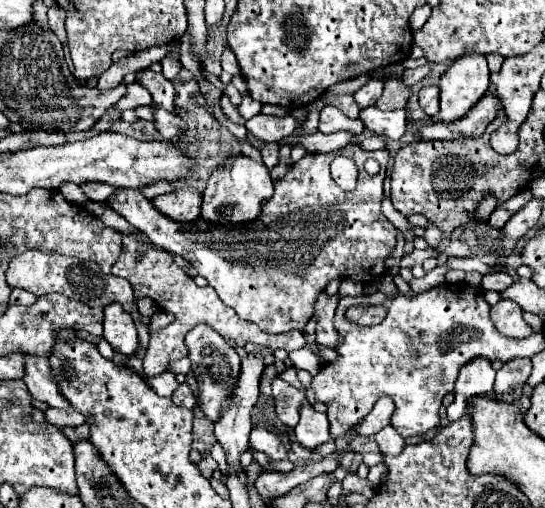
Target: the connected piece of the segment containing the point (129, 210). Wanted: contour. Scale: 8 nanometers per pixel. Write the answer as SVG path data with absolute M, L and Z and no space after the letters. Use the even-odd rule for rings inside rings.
M350 143L340 151L332 151L326 155L306 153L288 169L284 179L274 183L274 197L264 203L260 219L232 229L206 223L202 217L194 223L174 223L166 219L160 211L156 211L152 201L136 189L118 189L114 195L110 195L108 205L116 213L120 213L128 223L138 227L138 231L146 233L154 245L190 261L198 275L202 275L208 281L208 285L218 293L218 297L228 307L232 307L242 319L256 323L264 333L288 333L294 329L304 329L304 325L312 317L314 299L318 297L318 293L324 291L328 281L352 279L360 283L374 283L382 277L382 273L386 273L384 259L396 247L398 235L394 225L382 215L380 209L384 199L382 183L388 159L390 153L386 149L370 153L364 151L358 143ZM336 155L352 157L352 161L358 165L358 187L352 193L342 191L330 177L330 163ZM370 157L380 163L380 173L374 177L364 171L364 163Z

